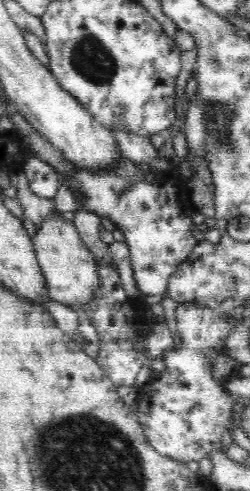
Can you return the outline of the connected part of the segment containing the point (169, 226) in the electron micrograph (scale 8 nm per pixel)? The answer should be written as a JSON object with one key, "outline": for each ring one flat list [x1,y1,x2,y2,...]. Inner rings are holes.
{"outline":[[126,155,122,164,113,162,109,167,92,169,92,172,78,172,76,180,72,180,72,176,68,180,72,190,80,188,88,198,86,211,98,212,118,224,118,228,126,236,140,296,155,300,164,295,169,278,176,273,178,266,187,261,194,248,199,247,192,234,192,216,196,210,190,203,188,179,182,176,158,176,158,180,152,184,148,180,144,182,144,176,138,172,140,170],[122,190,124,202,120,202]]}

